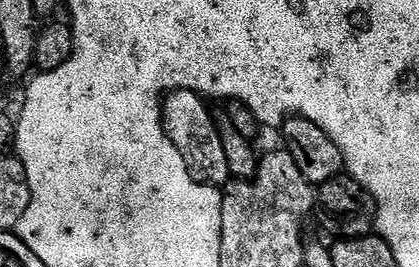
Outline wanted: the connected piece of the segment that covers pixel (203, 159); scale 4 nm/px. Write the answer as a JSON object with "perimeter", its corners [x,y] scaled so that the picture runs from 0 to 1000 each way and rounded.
{"perimeter":[[[451,337],[399,348],[387,378],[389,472],[403,532],[413,532],[418,577],[437,596],[439,622],[475,697],[532,697],[554,670],[537,558],[527,547],[527,502],[516,438],[494,408],[496,378]]]}

